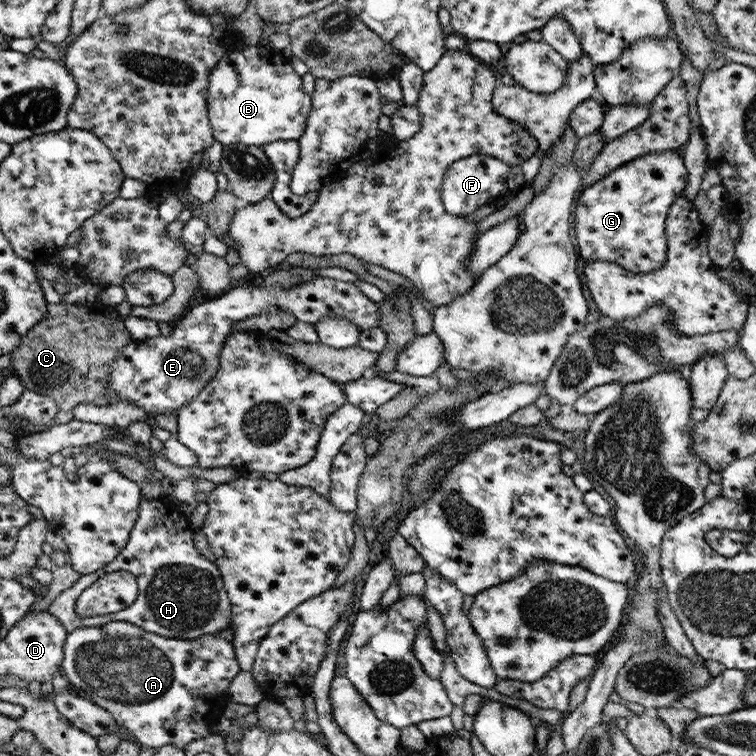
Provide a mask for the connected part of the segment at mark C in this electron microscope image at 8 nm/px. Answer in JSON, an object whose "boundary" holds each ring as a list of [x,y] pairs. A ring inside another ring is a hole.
{"boundary":[[[88,301],[84,304],[70,304],[66,302],[58,302],[58,304],[52,304],[47,302],[48,314],[44,320],[36,325],[23,337],[23,340],[20,342],[20,346],[11,353],[11,364],[13,364],[20,380],[27,390],[35,391],[36,393],[41,393],[47,395],[49,398],[55,400],[56,403],[60,404],[60,410],[65,410],[70,412],[76,408],[78,405],[83,405],[84,403],[89,405],[94,405],[97,407],[110,405],[113,398],[109,398],[109,390],[107,383],[111,380],[112,366],[115,364],[116,360],[120,358],[120,354],[123,353],[123,349],[135,341],[131,337],[131,331],[126,327],[125,318],[121,317],[118,313],[116,306],[113,305],[104,305],[101,302]]]}

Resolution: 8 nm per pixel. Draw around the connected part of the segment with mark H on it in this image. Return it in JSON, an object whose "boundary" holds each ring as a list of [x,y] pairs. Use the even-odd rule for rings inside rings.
{"boundary":[[[144,497],[140,505],[140,518],[131,530],[131,540],[116,560],[94,573],[81,575],[68,590],[57,596],[47,611],[59,619],[68,634],[83,626],[92,628],[110,622],[130,622],[164,638],[197,640],[219,634],[231,625],[230,602],[219,567],[194,548],[194,528],[190,522],[186,522],[186,518],[172,518],[178,514],[176,510],[178,505],[172,504],[170,498],[148,500]],[[117,570],[130,571],[136,576],[139,588],[136,601],[120,612],[81,618],[76,613],[80,594],[100,577]]]}

